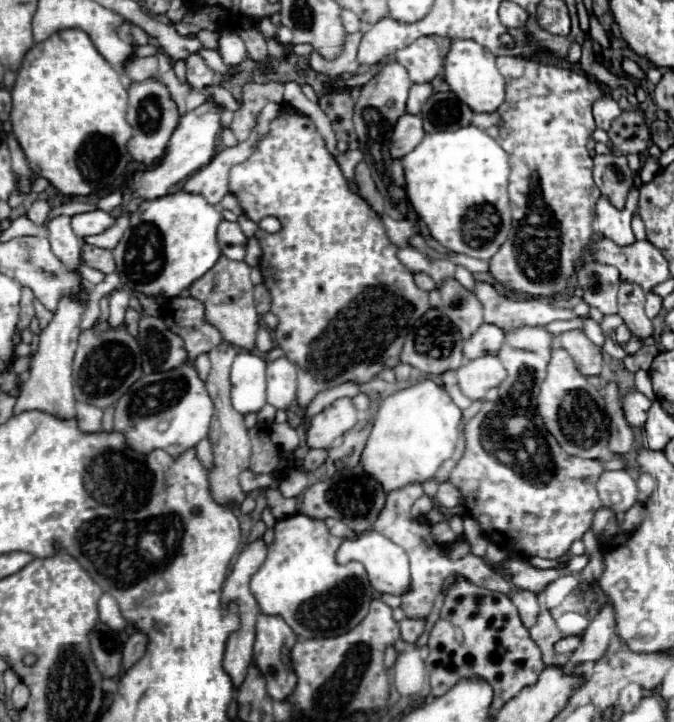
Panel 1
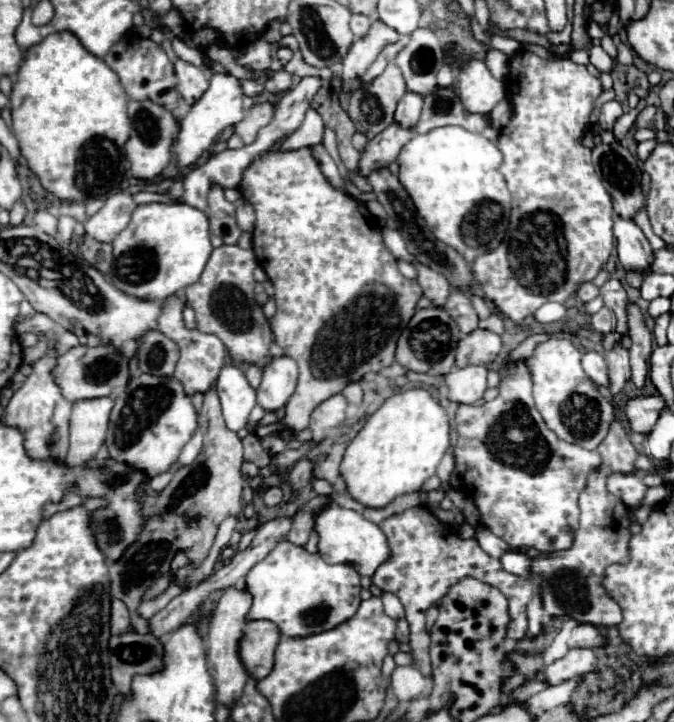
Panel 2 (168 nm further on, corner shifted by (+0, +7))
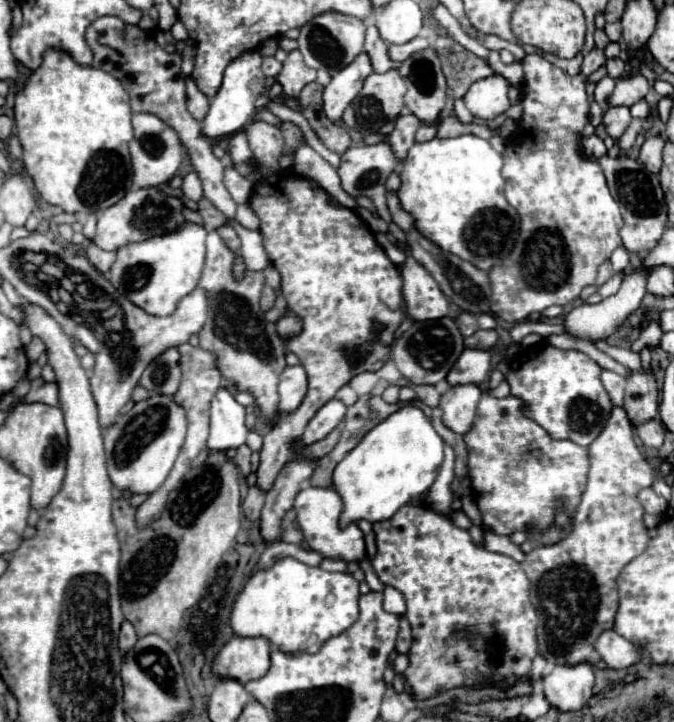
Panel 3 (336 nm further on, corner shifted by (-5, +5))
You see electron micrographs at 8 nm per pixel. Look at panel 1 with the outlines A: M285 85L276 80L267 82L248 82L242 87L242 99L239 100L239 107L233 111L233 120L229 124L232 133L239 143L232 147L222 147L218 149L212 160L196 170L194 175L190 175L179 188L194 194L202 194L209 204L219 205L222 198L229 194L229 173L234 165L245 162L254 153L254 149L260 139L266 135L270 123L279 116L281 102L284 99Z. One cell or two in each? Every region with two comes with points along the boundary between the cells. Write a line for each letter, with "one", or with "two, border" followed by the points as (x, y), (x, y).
A: two, border (279, 104), (269, 101), (258, 112), (254, 127), (247, 137), (239, 142)

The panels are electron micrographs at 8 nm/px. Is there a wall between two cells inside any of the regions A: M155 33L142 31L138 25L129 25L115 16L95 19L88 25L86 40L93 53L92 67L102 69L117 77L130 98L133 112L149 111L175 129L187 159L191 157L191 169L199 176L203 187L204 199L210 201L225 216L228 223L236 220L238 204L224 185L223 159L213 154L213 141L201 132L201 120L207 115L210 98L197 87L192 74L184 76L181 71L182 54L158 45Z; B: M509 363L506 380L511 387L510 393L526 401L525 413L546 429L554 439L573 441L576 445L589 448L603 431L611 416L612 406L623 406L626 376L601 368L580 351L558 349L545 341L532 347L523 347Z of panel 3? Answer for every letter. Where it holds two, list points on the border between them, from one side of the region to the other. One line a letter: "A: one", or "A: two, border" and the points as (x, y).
A: two, border (184, 76), (186, 108), (200, 122)
B: two, border (601, 368), (599, 379), (612, 405)

